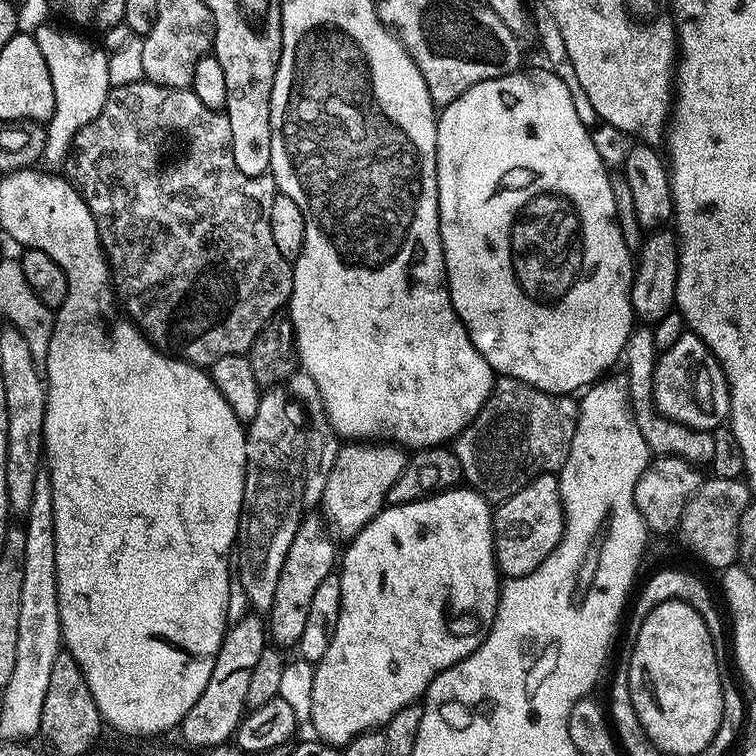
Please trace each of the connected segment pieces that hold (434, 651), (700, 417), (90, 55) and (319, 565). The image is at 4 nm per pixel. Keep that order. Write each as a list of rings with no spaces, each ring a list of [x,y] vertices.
[[[457,486],[454,488],[447,488],[445,492],[438,492],[434,496],[427,496],[424,500],[415,500],[409,504],[394,504],[391,506],[385,506],[381,508],[378,515],[373,518],[368,525],[360,531],[356,536],[351,537],[348,549],[343,549],[342,552],[342,567],[339,569],[338,575],[340,578],[340,585],[342,586],[342,602],[340,603],[340,613],[338,614],[338,622],[336,623],[336,629],[334,634],[330,638],[330,646],[326,646],[326,654],[321,660],[315,661],[314,667],[316,673],[314,674],[314,690],[310,690],[310,714],[308,715],[308,720],[310,725],[317,737],[323,743],[330,744],[333,746],[343,746],[348,744],[356,737],[358,734],[363,732],[370,732],[373,730],[383,729],[385,724],[390,722],[390,718],[394,718],[394,714],[398,714],[398,710],[402,710],[406,706],[417,703],[423,697],[424,693],[428,691],[430,682],[434,682],[434,678],[442,670],[446,670],[450,666],[454,666],[462,658],[466,658],[474,650],[478,650],[478,646],[484,641],[485,631],[491,628],[494,622],[494,614],[496,613],[496,607],[500,601],[500,585],[502,583],[502,573],[499,568],[496,567],[496,535],[492,529],[492,518],[494,515],[494,508],[490,501],[485,498],[481,492],[475,492],[472,488],[467,486]]]
[[[685,331],[670,350],[659,353],[654,374],[656,411],[682,426],[712,432],[730,416],[728,380],[714,354],[693,332]]]
[[[44,23],[34,35],[54,82],[54,114],[46,124],[48,133],[42,160],[49,164],[45,164],[49,169],[56,170],[63,160],[65,163],[69,159],[76,135],[90,122],[94,122],[94,118],[98,118],[104,109],[110,91],[110,74],[107,73],[109,53],[99,43],[91,44],[79,36],[79,31],[67,32],[52,24]]]
[[[308,514],[301,519],[298,530],[294,534],[294,542],[290,542],[286,562],[282,562],[282,574],[278,574],[274,602],[266,613],[266,628],[273,645],[284,650],[288,650],[291,644],[292,647],[299,645],[302,629],[306,626],[306,618],[310,614],[310,601],[314,598],[318,585],[326,577],[333,575],[337,567],[338,548],[336,552],[335,542],[337,543],[323,515]]]

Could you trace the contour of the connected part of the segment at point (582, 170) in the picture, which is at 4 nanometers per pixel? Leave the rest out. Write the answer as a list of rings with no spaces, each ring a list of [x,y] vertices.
[[[551,67],[544,68],[528,68],[517,70],[499,76],[498,78],[490,78],[486,82],[478,82],[474,86],[470,86],[470,90],[466,90],[466,94],[462,94],[458,98],[454,98],[454,102],[450,102],[439,113],[436,122],[436,177],[438,178],[438,214],[440,215],[440,241],[442,242],[442,250],[444,251],[444,270],[448,282],[448,293],[452,299],[454,310],[458,314],[458,318],[466,326],[466,330],[470,334],[470,338],[474,342],[474,346],[482,354],[482,358],[486,358],[486,362],[492,367],[493,373],[509,376],[515,380],[526,382],[530,386],[534,386],[538,390],[547,392],[550,396],[566,396],[569,394],[579,393],[581,390],[587,389],[596,383],[609,371],[608,367],[612,363],[619,361],[624,355],[624,347],[628,341],[628,336],[632,333],[634,327],[634,313],[632,310],[632,277],[634,275],[634,256],[628,252],[627,246],[622,238],[622,230],[619,229],[619,223],[616,220],[614,190],[611,189],[613,177],[610,175],[610,168],[599,156],[598,150],[595,149],[592,141],[593,133],[582,124],[578,113],[574,106],[574,98],[570,98],[570,90],[566,86],[566,82],[562,82],[562,78],[558,78],[558,74],[552,71]]]

